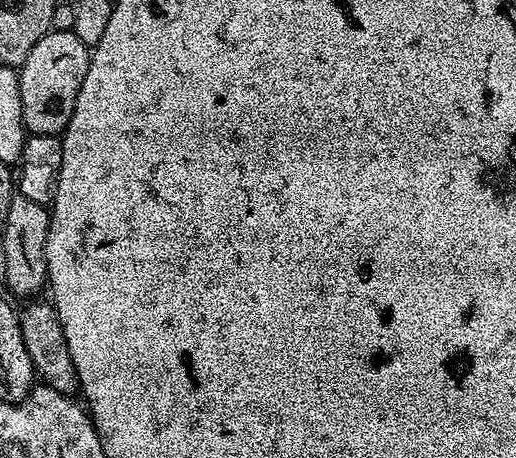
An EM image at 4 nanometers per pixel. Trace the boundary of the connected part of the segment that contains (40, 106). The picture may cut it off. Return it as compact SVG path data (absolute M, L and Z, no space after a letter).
M70 29L47 33L39 40L37 47L29 51L29 59L18 66L21 111L28 134L62 134L73 115L73 107L77 107L77 91L81 91L81 83L85 79L85 71L89 71L90 62L91 49L81 43L81 39L77 39Z

